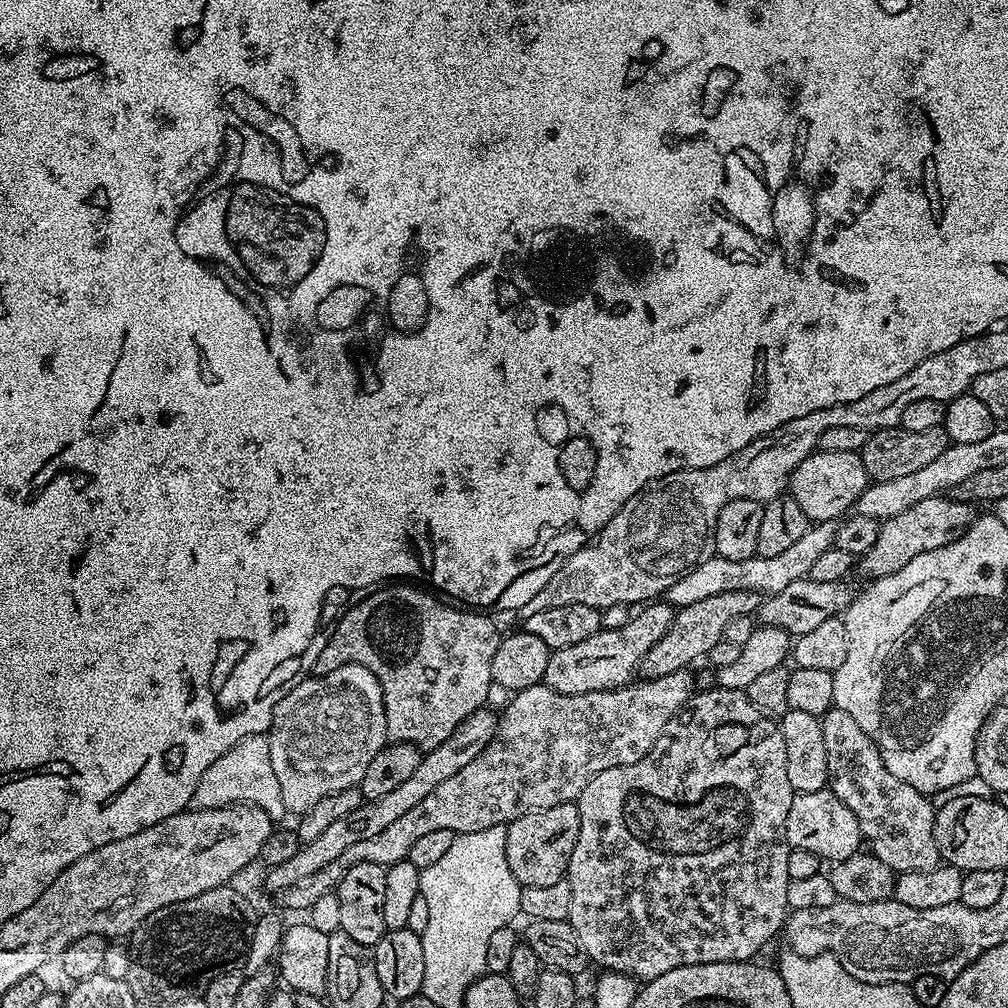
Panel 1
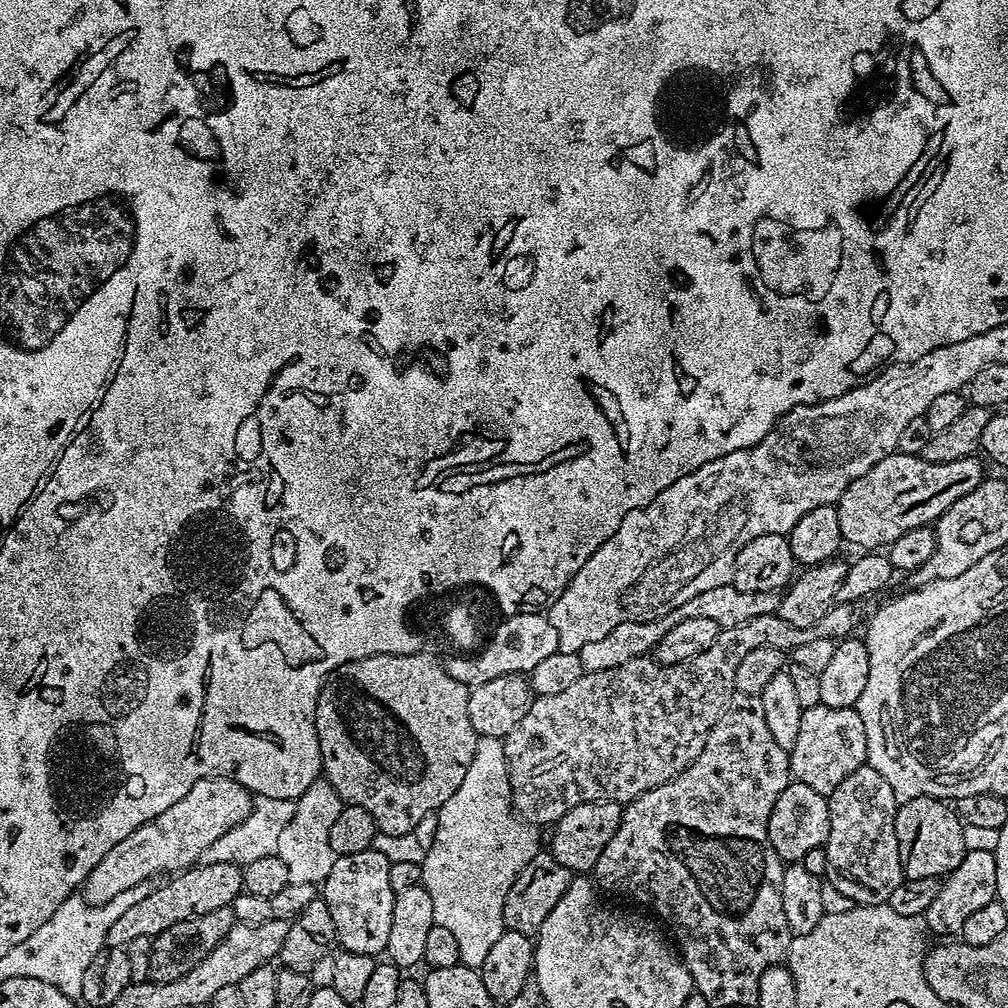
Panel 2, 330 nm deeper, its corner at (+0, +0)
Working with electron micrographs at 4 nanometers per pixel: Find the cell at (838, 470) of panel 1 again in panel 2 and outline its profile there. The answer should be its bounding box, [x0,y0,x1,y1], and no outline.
[836,450,985,550]

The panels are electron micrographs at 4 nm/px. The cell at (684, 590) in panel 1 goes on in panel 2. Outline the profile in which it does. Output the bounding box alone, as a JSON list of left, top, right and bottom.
[578,584,780,672]

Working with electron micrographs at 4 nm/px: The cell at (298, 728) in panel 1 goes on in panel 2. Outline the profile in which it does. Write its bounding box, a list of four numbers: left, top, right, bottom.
[275,778,346,885]

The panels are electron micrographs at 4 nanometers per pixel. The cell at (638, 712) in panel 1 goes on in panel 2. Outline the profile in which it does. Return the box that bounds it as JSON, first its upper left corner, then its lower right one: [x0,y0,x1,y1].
[503,605,856,826]

